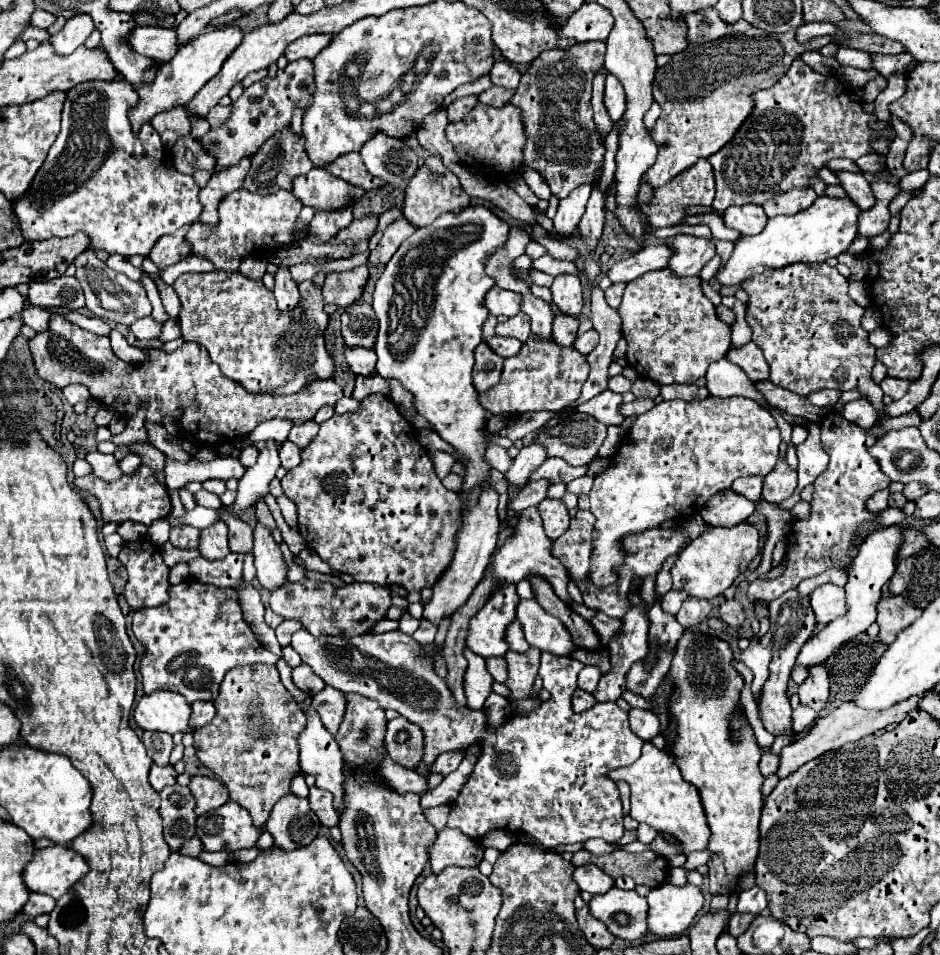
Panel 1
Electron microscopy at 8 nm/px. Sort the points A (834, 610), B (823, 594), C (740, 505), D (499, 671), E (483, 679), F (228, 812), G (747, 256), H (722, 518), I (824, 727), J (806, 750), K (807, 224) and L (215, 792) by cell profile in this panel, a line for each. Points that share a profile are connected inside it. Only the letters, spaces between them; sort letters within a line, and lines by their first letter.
A B
C H
D
E
F
G K
I J
L

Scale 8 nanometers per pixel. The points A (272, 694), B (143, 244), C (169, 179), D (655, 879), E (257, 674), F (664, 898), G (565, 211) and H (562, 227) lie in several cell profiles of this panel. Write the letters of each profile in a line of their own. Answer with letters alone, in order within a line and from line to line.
A E
B C
D
F
G H

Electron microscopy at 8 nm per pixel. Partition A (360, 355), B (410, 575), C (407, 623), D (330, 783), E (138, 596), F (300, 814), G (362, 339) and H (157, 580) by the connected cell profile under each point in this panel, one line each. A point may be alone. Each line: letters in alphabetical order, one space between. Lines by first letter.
A
B
C
D
E H
F
G

